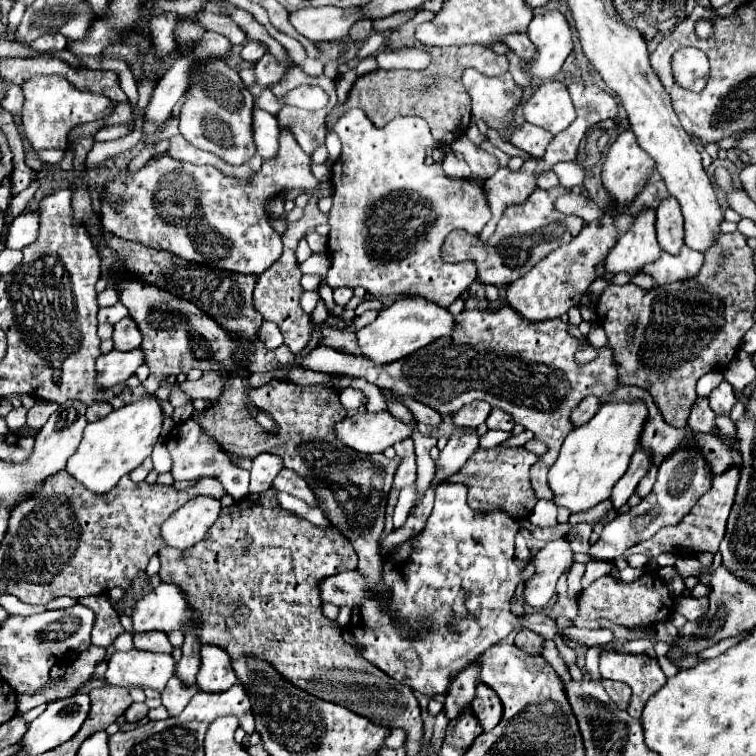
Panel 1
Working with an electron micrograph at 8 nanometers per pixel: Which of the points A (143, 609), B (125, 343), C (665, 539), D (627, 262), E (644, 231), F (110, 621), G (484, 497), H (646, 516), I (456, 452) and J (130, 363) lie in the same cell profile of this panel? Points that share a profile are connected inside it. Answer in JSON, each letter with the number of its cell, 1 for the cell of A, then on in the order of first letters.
{"A":1,"B":2,"C":3,"D":4,"E":4,"F":5,"G":6,"H":7,"I":8,"J":9}

